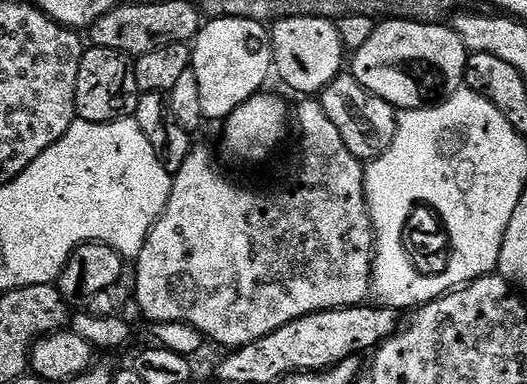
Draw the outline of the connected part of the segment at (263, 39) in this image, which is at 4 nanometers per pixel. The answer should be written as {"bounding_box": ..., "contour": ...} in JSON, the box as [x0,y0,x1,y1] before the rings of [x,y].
{"bounding_box":[191,18,273,120],"contour":[[[212,18],[204,21],[203,27],[199,29],[199,34],[193,39],[191,46],[191,68],[192,72],[197,76],[197,89],[201,91],[201,112],[204,119],[219,118],[225,120],[237,108],[241,108],[241,104],[245,104],[252,96],[260,93],[264,89],[263,86],[267,82],[267,77],[273,74],[273,59],[271,56],[271,31],[264,23],[254,22],[253,20],[235,19],[235,18]]]}

